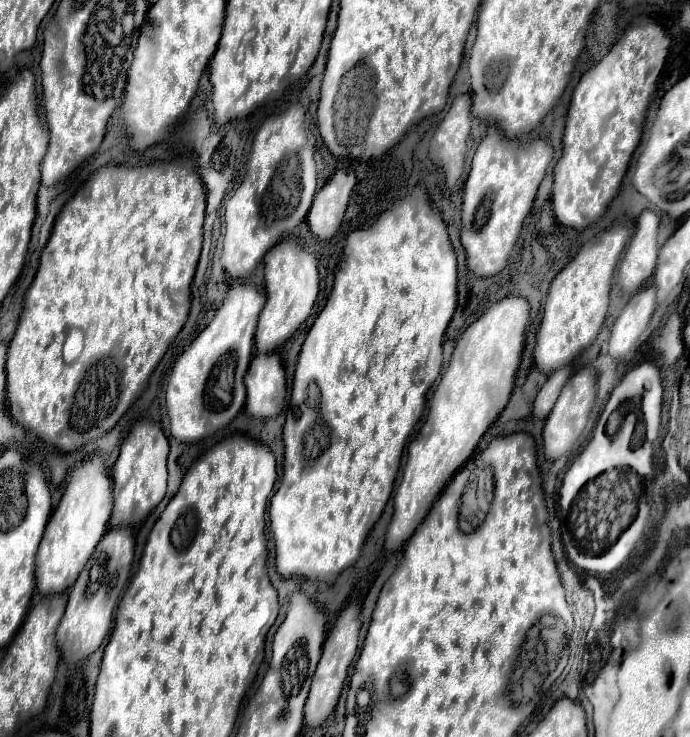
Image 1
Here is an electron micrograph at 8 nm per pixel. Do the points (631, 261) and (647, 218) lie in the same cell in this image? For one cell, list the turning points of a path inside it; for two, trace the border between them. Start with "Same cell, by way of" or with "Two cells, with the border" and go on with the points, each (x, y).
Same cell, by way of (640, 240)

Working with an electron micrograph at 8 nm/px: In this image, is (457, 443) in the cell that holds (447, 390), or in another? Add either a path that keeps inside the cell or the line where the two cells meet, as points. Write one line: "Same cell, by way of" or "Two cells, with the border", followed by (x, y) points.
Same cell, by way of (457, 416)

